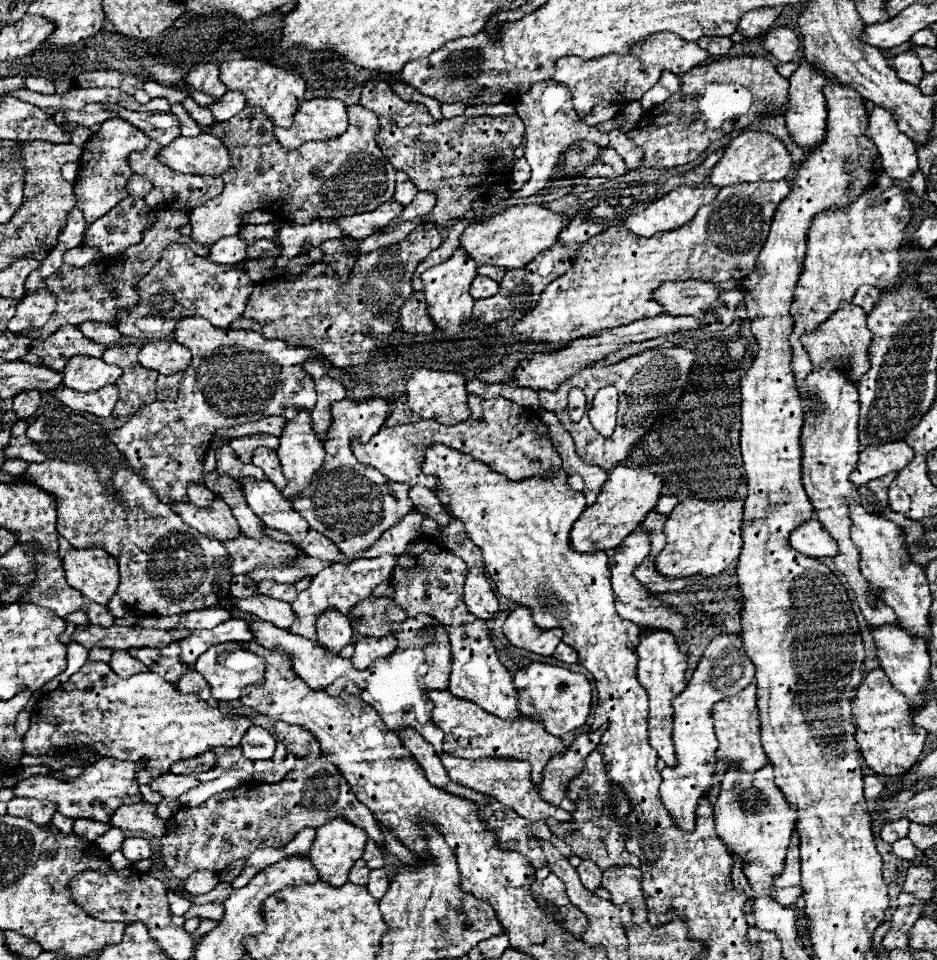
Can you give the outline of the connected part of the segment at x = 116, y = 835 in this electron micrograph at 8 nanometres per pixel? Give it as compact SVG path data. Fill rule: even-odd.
M110 828L104 836L100 836L100 838L96 840L96 846L104 852L104 856L110 856L114 850L120 850L124 838L126 838L126 834L124 834L122 830Z

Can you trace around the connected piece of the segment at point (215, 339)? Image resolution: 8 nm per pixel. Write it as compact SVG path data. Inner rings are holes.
M184 318L180 326L176 326L174 340L192 352L192 362L188 372L184 372L184 380L180 382L180 396L176 404L168 402L152 402L142 406L130 422L108 434L108 438L116 444L116 448L126 456L126 460L140 470L146 482L158 492L160 500L166 504L188 502L188 484L202 482L202 464L204 456L218 428L256 422L266 416L284 416L294 418L300 408L312 410L316 404L316 390L312 378L302 370L304 360L308 358L308 348L290 346L280 340L268 340L252 330L232 330L232 328L214 328L204 318Z

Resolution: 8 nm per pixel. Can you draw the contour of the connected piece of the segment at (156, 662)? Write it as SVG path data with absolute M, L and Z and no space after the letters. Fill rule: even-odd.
M178 642L166 646L166 648L134 648L130 650L130 656L144 662L148 670L160 674L164 680L176 684L184 672L194 670L190 664L182 664L180 660L180 646Z

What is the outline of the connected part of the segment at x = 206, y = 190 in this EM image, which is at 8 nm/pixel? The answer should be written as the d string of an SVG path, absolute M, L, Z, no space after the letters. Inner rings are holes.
M150 140L148 148L144 148L142 152L132 152L128 156L128 164L132 168L134 174L140 174L140 176L146 176L154 186L158 186L162 192L164 192L164 198L166 198L166 206L172 208L172 210L192 210L196 206L200 206L204 200L210 200L210 198L216 198L222 188L224 188L224 182L220 176L194 176L194 174L178 174L174 170L170 170L168 166L164 166L156 154L160 150L160 144L156 144L156 140Z

